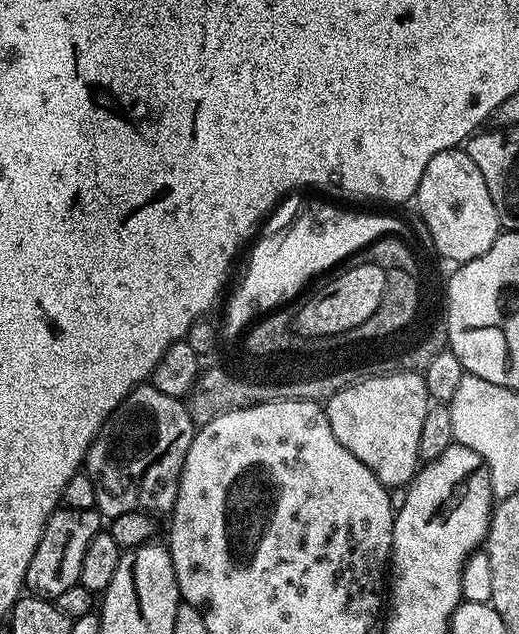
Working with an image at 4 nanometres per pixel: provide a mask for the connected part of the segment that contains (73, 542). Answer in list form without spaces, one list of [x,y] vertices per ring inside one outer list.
[[[97,508],[55,509],[44,527],[44,535],[40,535],[40,543],[36,543],[36,555],[32,555],[32,563],[28,563],[25,588],[35,597],[57,599],[68,587],[78,584],[84,551],[88,551],[88,543],[103,529],[104,518]]]

